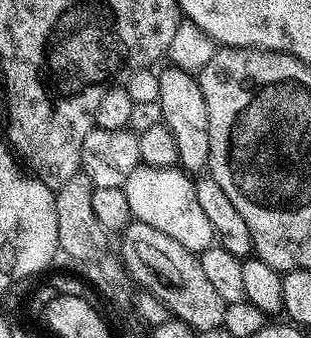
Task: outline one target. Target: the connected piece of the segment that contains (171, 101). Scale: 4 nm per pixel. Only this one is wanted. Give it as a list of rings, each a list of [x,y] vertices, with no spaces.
[[[174,65],[165,67],[165,70],[159,71],[158,80],[158,101],[162,106],[163,125],[170,128],[170,136],[174,136],[174,144],[178,146],[179,169],[192,176],[203,175],[208,170],[210,160],[210,120],[199,77]]]

